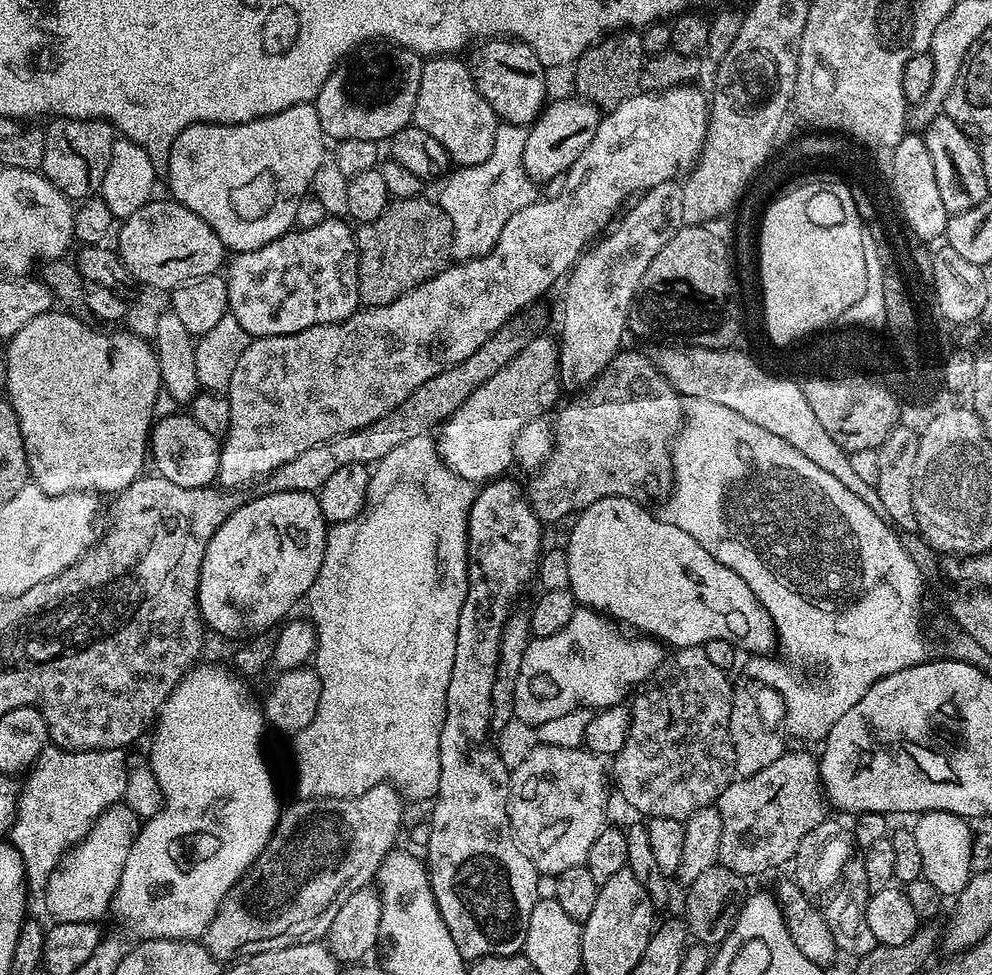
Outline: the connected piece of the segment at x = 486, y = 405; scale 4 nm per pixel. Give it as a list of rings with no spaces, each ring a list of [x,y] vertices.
[[[548,334],[533,336],[525,348],[519,352],[494,378],[489,378],[454,410],[449,420],[444,421],[438,429],[438,447],[440,459],[454,474],[458,474],[463,480],[470,480],[480,486],[489,480],[503,477],[508,467],[513,467],[516,455],[514,454],[514,442],[518,434],[531,420],[537,419],[556,400],[556,395],[562,392],[562,385],[558,379],[560,375],[560,349],[557,341],[548,337]]]

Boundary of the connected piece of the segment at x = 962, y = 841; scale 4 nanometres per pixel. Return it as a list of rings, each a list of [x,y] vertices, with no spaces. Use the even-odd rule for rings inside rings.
[[[925,812],[915,817],[916,825],[911,829],[918,842],[918,854],[922,854],[923,879],[934,886],[945,898],[955,898],[974,874],[972,867],[972,844],[974,829],[962,816],[949,812]]]

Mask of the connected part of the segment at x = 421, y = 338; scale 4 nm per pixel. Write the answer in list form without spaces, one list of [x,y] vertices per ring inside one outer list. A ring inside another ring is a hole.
[[[685,86],[683,88],[671,88],[665,92],[641,91],[639,94],[630,97],[626,102],[619,104],[618,107],[611,109],[607,114],[601,115],[598,134],[594,134],[590,146],[586,146],[586,150],[582,150],[582,154],[578,154],[578,162],[574,162],[574,166],[570,166],[568,171],[564,173],[562,190],[558,198],[550,198],[549,200],[540,198],[537,199],[535,204],[522,206],[522,210],[515,212],[507,220],[506,226],[502,226],[502,234],[498,234],[498,242],[485,256],[453,263],[445,268],[443,272],[439,272],[434,278],[430,278],[426,282],[422,282],[414,290],[410,290],[402,298],[398,298],[386,306],[365,307],[363,310],[357,310],[353,316],[346,318],[340,324],[315,324],[306,330],[298,330],[294,334],[252,338],[248,347],[242,351],[242,356],[238,359],[238,364],[234,369],[234,374],[230,377],[230,384],[226,391],[230,402],[230,426],[228,427],[228,433],[222,437],[220,446],[219,487],[225,490],[241,490],[240,488],[254,483],[255,480],[256,483],[263,481],[264,477],[269,476],[274,470],[278,470],[278,466],[286,466],[286,462],[290,462],[292,458],[298,458],[298,454],[305,453],[312,446],[318,446],[327,440],[334,440],[359,428],[370,426],[370,422],[390,414],[390,410],[394,410],[394,406],[406,402],[406,398],[410,398],[410,394],[414,394],[414,390],[418,390],[418,386],[422,386],[422,382],[430,382],[430,378],[434,378],[434,374],[442,374],[442,370],[470,358],[470,354],[474,354],[478,350],[478,346],[482,346],[482,342],[490,339],[500,327],[509,323],[513,316],[517,316],[525,308],[535,305],[539,301],[536,299],[543,292],[550,291],[556,283],[559,285],[571,273],[576,266],[576,261],[584,255],[589,245],[609,227],[608,222],[611,216],[614,215],[613,217],[615,217],[625,207],[624,199],[627,196],[633,195],[632,197],[635,197],[637,194],[643,194],[662,182],[667,180],[675,181],[679,172],[681,174],[687,173],[693,167],[693,157],[691,160],[688,156],[668,156],[668,136],[680,136],[680,140],[684,144],[703,145],[708,134],[710,100],[705,93],[703,96],[698,89],[699,87],[696,86]]]

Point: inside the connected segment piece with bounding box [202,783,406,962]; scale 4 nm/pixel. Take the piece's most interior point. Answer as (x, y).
(324, 849)

